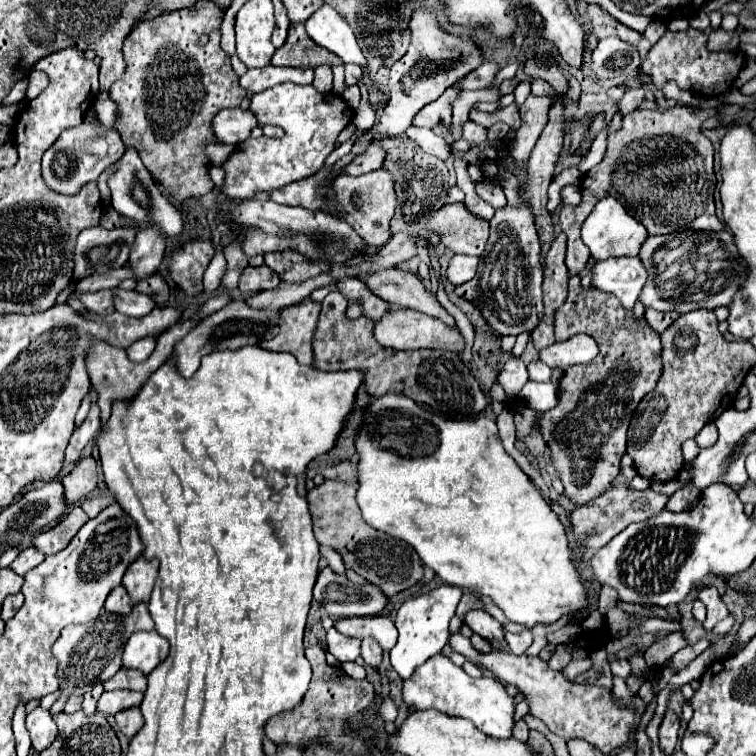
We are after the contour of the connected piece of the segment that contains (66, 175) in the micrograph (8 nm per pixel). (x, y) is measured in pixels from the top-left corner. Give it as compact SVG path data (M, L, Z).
M92 113L92 117L86 117L80 127L66 129L56 139L56 143L44 153L44 157L42 157L44 183L56 193L72 195L72 193L80 191L86 183L96 181L98 175L108 165L112 165L114 161L118 161L122 157L122 153L124 153L124 143L120 139L120 135L112 129L102 127L98 123L96 113Z

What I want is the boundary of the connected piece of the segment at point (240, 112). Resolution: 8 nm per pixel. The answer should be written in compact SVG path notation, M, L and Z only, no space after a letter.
M222 109L214 119L212 119L212 131L214 137L220 143L230 143L236 145L244 139L250 137L252 127L256 127L258 121L252 111L244 109Z

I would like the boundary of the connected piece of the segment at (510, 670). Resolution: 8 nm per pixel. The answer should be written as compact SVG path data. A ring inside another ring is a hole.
M452 633L448 637L448 645L462 653L468 661L480 665L482 669L492 671L502 683L514 685L530 705L530 713L546 723L546 727L562 739L584 739L602 753L610 753L628 741L628 733L632 731L636 717L632 707L622 707L610 695L610 691L596 685L578 685L566 681L560 671L552 671L546 661L530 655L514 655L510 651L492 649L490 653L480 653L472 647L470 639L460 633Z

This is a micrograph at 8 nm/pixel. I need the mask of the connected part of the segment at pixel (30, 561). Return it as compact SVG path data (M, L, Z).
M28 547L28 549L20 551L20 555L12 561L10 569L12 569L12 571L16 571L18 575L24 575L28 569L32 569L32 567L40 565L44 559L46 559L46 555L44 555L44 553L40 553L36 547Z

